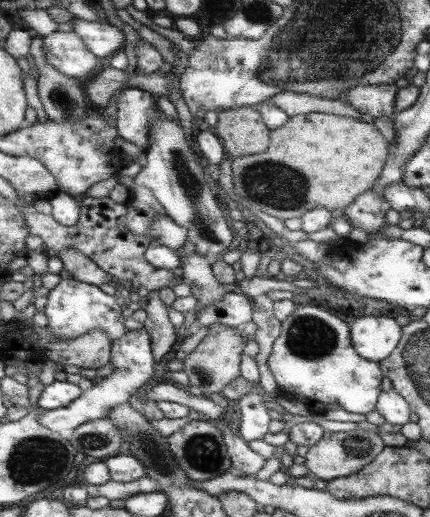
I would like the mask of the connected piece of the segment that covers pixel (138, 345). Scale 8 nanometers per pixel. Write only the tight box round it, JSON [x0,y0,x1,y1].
[38,327,152,439]

